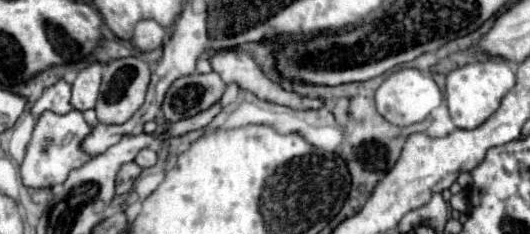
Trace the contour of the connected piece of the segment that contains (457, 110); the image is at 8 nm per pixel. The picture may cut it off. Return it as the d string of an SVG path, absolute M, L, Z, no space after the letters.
M494 59L484 63L468 63L456 67L446 75L446 103L450 117L460 129L474 129L482 125L500 105L500 99L514 87L514 71L508 61Z

